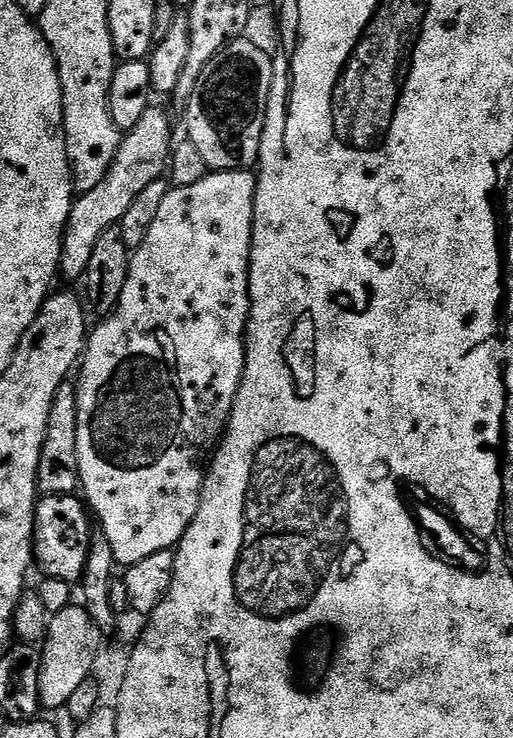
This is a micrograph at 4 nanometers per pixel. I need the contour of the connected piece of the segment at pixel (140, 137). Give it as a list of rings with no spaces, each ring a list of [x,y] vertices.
[[[150,106],[138,126],[123,133],[118,154],[102,182],[94,186],[94,190],[81,192],[73,199],[70,218],[64,227],[64,241],[60,251],[61,277],[76,280],[87,277],[90,258],[94,255],[94,246],[98,246],[98,238],[106,234],[106,230],[117,227],[120,219],[130,210],[132,203],[138,199],[138,194],[150,186],[150,182],[161,179],[169,171],[172,159],[172,120],[157,106]]]

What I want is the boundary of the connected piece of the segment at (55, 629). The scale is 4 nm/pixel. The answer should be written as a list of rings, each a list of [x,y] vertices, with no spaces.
[[[69,606],[55,613],[48,627],[48,636],[45,638],[40,654],[40,703],[45,709],[63,709],[70,702],[74,690],[82,686],[92,676],[92,667],[98,658],[102,643],[102,630],[90,618],[90,614],[83,606]]]

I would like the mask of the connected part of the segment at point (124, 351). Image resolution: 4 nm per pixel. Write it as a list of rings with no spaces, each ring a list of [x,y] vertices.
[[[241,170],[238,172],[217,172],[209,171],[207,176],[202,178],[202,182],[194,182],[194,186],[175,186],[169,187],[166,199],[162,201],[162,207],[158,210],[158,218],[154,226],[150,226],[150,234],[146,234],[146,242],[131,253],[128,261],[128,277],[126,286],[122,290],[122,298],[111,314],[105,315],[100,325],[91,329],[90,335],[86,341],[84,355],[82,357],[82,367],[79,369],[80,380],[76,384],[76,397],[78,398],[78,470],[80,471],[80,488],[82,489],[83,499],[90,509],[91,515],[100,519],[98,524],[99,531],[110,538],[110,547],[114,549],[114,558],[117,565],[127,566],[134,562],[142,562],[142,558],[150,558],[150,554],[158,554],[175,549],[176,545],[186,534],[190,522],[200,505],[200,492],[204,488],[204,477],[206,469],[210,464],[210,457],[215,453],[218,445],[221,443],[225,428],[228,427],[228,419],[234,406],[234,398],[238,394],[238,386],[244,377],[244,338],[248,331],[248,259],[252,249],[252,219],[254,218],[254,194],[256,193],[256,178],[251,171]]]

